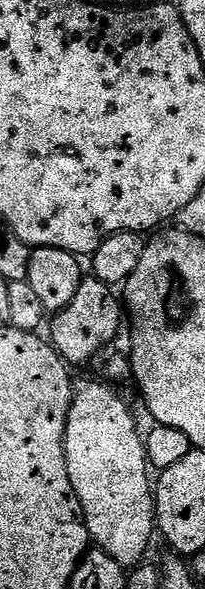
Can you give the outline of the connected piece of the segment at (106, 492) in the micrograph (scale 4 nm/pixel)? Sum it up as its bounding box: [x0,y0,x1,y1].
[65,379,155,567]

